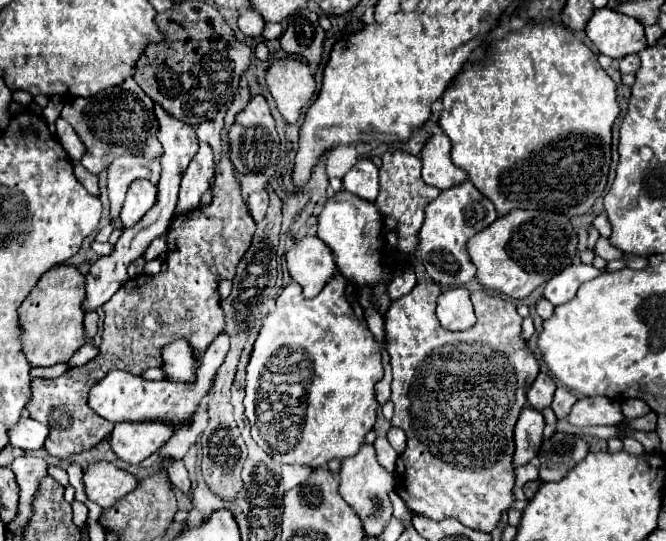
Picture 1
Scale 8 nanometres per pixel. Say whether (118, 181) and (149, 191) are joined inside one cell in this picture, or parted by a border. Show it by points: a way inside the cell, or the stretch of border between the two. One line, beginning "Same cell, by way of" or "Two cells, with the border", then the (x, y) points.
Two cells, with the border (126, 230), (124, 223), (121, 223), (120, 212), (130, 184), (134, 180), (146, 179), (152, 182), (152, 184), (157, 185)

